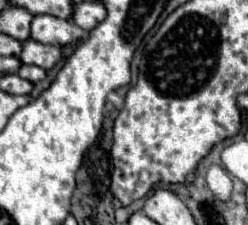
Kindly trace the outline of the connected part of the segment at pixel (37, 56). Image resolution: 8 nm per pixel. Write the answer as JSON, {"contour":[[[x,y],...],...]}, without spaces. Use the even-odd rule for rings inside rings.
{"contour":[[[27,39],[27,41],[23,41],[19,59],[25,65],[37,65],[43,69],[51,69],[61,59],[61,49],[55,45],[43,45],[33,39]]]}

